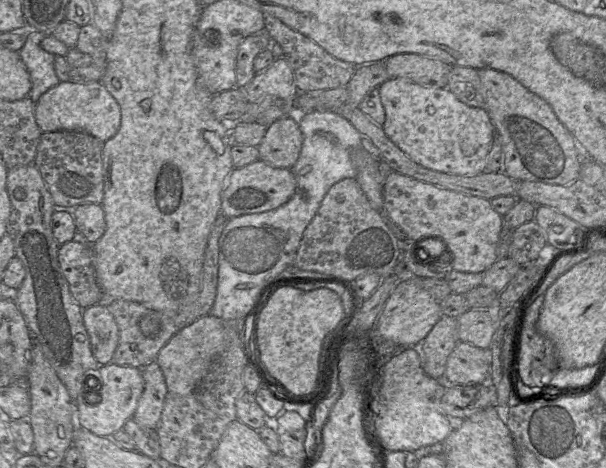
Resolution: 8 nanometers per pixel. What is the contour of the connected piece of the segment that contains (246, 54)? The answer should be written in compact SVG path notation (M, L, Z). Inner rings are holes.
M263 30L246 37L239 45L236 59L236 87L243 88L255 76L254 60L265 49L270 49L271 38Z

